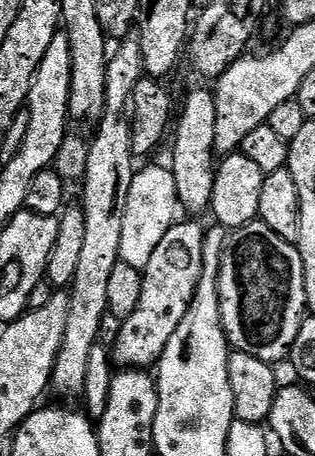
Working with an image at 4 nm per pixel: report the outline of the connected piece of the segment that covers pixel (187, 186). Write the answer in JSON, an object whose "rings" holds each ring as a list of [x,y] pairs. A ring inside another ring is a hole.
{"rings":[[[197,88],[185,100],[185,113],[178,115],[175,120],[175,136],[177,141],[173,144],[173,164],[171,171],[175,178],[175,190],[177,191],[177,203],[182,209],[189,212],[210,211],[213,202],[213,187],[215,186],[215,149],[217,139],[215,138],[215,118],[217,117],[217,97],[212,91],[205,88]]]}

